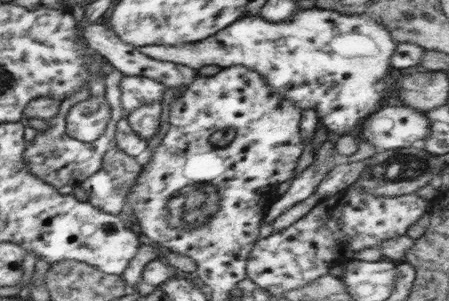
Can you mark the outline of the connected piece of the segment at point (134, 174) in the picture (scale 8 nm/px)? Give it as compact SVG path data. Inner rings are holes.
M114 147L107 153L103 168L82 183L88 193L88 201L108 213L124 215L128 208L128 196L136 187L146 165L138 163L136 156Z

